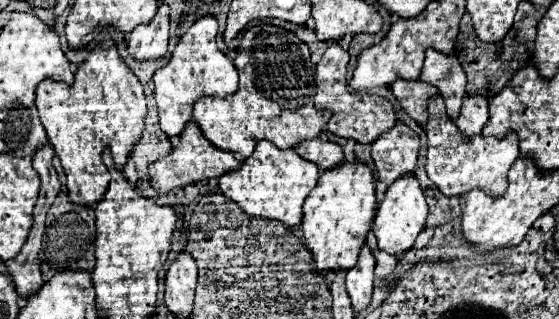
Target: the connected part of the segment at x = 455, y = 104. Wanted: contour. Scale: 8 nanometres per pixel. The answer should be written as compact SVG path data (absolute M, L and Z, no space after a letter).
M430 48L426 52L420 80L440 90L450 120L456 120L460 116L460 106L466 96L466 76L456 56L446 56Z

